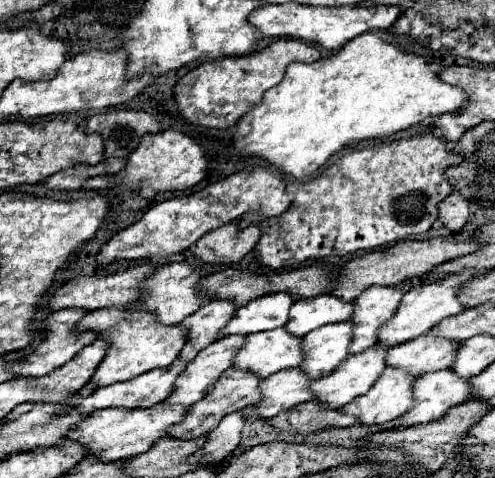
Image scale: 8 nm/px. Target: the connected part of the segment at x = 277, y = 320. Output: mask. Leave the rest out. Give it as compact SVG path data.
M274 292L260 296L246 306L236 310L236 316L228 326L220 332L220 336L228 334L254 334L284 326L288 322L288 310L294 304L292 294L288 292Z

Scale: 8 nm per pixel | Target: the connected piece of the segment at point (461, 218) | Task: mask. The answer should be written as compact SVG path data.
M450 194L440 202L440 220L448 230L462 230L470 218L470 202L462 194Z

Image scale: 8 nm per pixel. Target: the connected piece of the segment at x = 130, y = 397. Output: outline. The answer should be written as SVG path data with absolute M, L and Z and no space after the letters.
M176 358L176 362L172 362L170 366L164 366L164 368L156 368L156 370L150 370L148 374L140 374L132 380L126 380L126 382L116 382L114 386L104 386L104 388L96 388L96 392L80 402L76 402L74 406L78 410L84 410L86 414L94 412L94 410L102 410L102 408L110 408L110 406L118 406L118 408L140 408L140 406L154 406L156 402L164 402L172 392L174 392L174 382L176 378L184 372L186 368L186 362Z

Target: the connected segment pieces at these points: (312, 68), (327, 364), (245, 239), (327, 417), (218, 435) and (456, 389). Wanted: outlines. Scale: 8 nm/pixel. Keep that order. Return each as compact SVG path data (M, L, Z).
M366 32L350 40L338 54L320 58L312 64L298 62L288 66L284 80L270 88L262 102L238 120L234 142L244 154L260 156L294 178L306 178L324 166L334 152L348 144L368 138L388 138L394 132L422 122L424 118L456 112L460 106L464 106L464 102L464 90L442 82L438 74L430 70L430 64L424 56L406 52L390 40L382 40L376 32Z
M350 320L326 324L302 338L306 358L300 364L314 380L332 374L348 356L348 348L352 344L352 328Z
M238 220L204 234L194 246L194 254L206 264L234 264L242 260L260 240L260 226L252 224L248 228L238 228Z
M318 400L304 402L300 406L294 406L292 410L286 410L284 414L278 414L268 420L276 430L286 432L314 432L318 428L326 426L352 426L358 422L356 416L348 416L336 408L328 408L326 404L320 404Z
M232 412L222 418L222 422L208 434L202 450L198 450L188 462L224 462L240 444L240 432L244 428L244 414Z
M438 370L418 376L414 382L416 406L406 412L398 426L408 428L412 424L426 424L442 418L452 406L472 398L472 386L468 378L460 378L454 370Z

